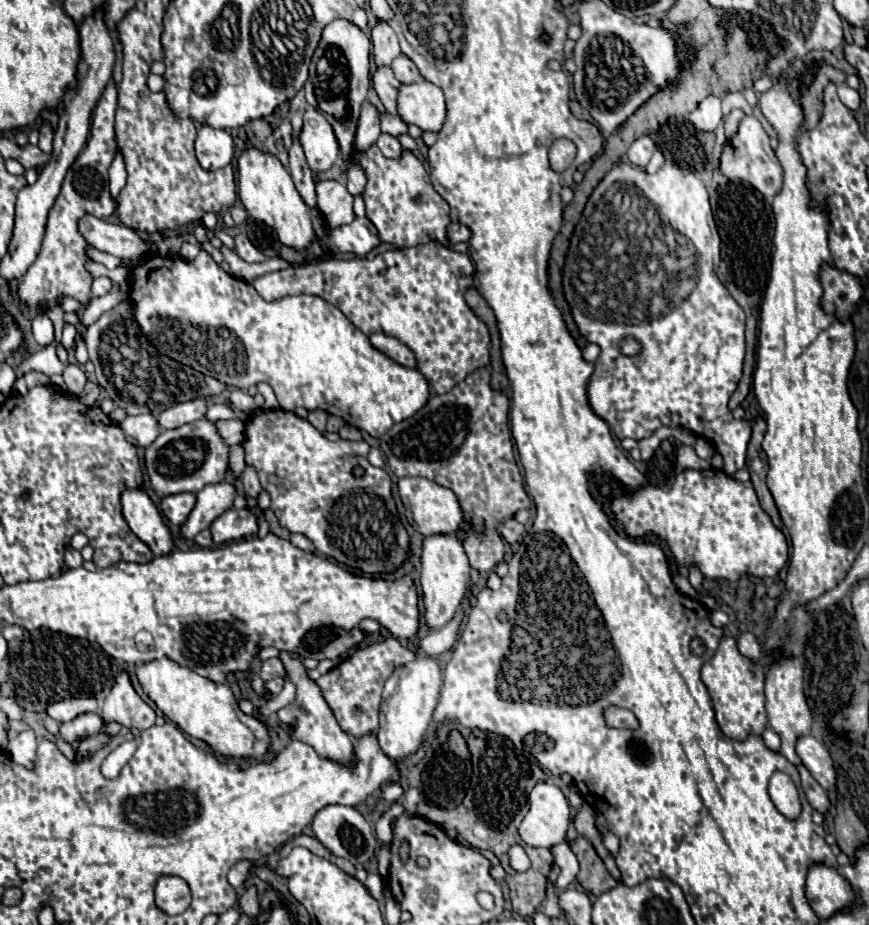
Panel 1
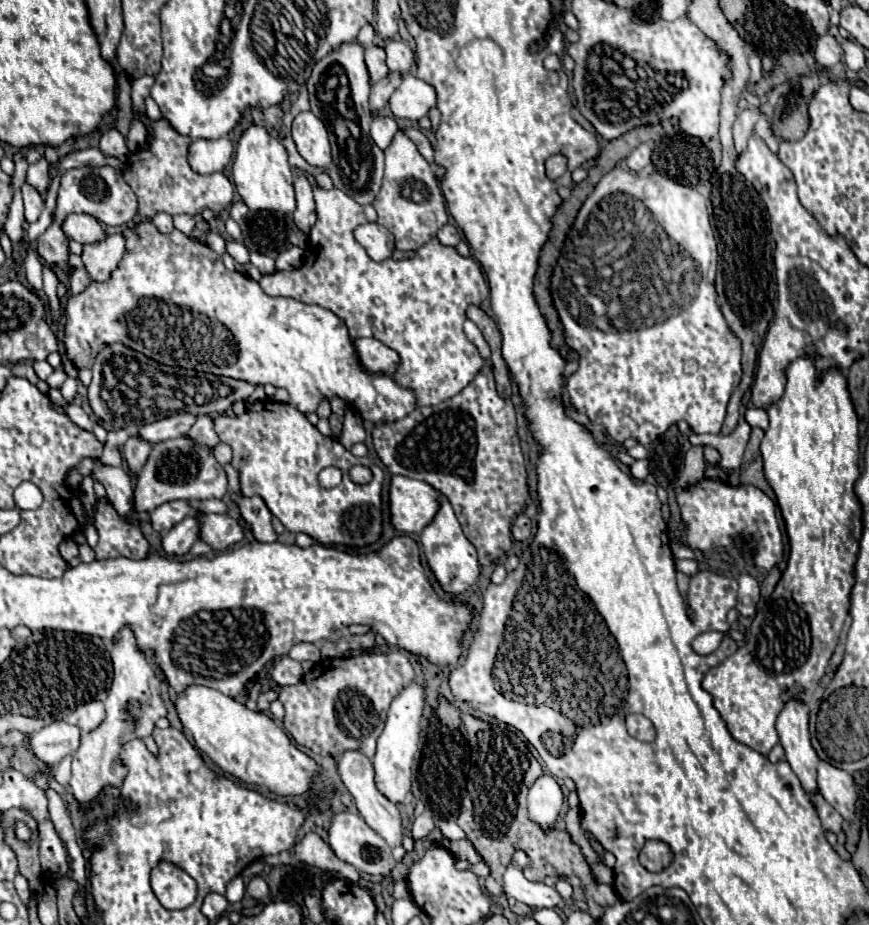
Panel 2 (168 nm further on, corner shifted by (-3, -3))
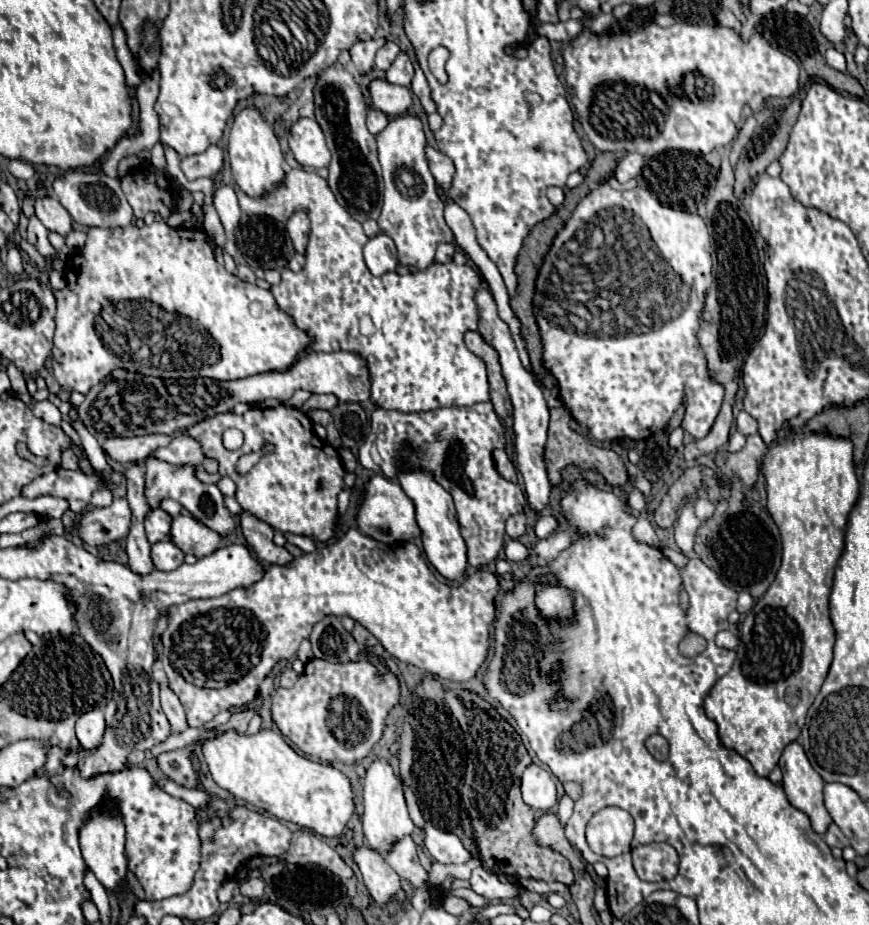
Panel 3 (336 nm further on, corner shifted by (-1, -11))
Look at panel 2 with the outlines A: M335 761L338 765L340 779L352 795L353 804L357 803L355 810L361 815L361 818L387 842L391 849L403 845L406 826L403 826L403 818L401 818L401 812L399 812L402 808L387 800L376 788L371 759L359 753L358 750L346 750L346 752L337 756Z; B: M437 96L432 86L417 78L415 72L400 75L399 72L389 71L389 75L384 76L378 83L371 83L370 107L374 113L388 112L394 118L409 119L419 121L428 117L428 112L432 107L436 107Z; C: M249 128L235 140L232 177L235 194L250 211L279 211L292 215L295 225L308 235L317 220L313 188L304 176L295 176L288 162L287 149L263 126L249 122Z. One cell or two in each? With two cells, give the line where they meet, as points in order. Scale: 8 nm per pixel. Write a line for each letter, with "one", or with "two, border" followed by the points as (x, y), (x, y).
A: one
B: two, border (404, 75), (400, 83), (390, 94), (387, 101), (387, 109)
C: two, border (295, 176), (293, 178), (295, 206), (291, 212), (292, 214)

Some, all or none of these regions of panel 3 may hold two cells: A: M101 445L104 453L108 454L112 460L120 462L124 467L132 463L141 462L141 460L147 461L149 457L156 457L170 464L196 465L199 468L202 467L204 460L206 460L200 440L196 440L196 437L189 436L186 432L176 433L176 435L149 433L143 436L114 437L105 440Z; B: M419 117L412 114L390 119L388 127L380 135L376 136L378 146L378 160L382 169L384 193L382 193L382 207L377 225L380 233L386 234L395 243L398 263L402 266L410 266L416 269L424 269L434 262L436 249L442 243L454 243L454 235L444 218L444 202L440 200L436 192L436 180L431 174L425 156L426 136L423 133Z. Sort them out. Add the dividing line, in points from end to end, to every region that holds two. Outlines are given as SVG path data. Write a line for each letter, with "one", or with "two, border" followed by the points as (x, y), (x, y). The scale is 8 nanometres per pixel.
A: two, border (174, 435), (167, 445), (154, 451), (151, 454), (152, 456)
B: one

